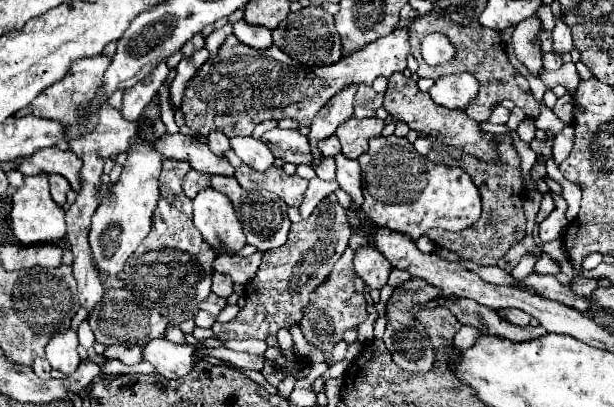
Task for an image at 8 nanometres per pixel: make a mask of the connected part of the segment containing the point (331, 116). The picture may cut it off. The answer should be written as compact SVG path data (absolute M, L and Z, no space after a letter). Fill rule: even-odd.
M349 85L349 87L341 89L315 115L315 121L313 121L311 133L309 133L311 149L315 149L315 165L311 165L311 167L317 167L319 161L321 161L321 153L317 149L317 141L333 135L335 129L337 129L337 125L341 125L343 121L347 121L353 115L353 99L355 99L355 93L357 93L357 85Z

